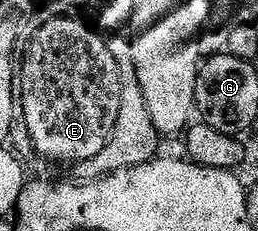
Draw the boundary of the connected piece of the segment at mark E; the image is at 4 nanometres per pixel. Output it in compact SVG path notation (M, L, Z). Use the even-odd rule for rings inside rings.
M56 17L53 21L48 21L32 37L32 42L28 45L28 50L24 53L24 62L18 65L18 107L24 112L26 127L30 131L32 148L37 154L41 153L48 161L66 161L68 165L81 161L82 159L93 158L101 153L106 147L110 135L113 133L114 125L117 123L118 111L121 110L121 73L118 71L118 61L114 59L113 52L110 51L107 40L100 37L94 30L86 24L68 17Z

